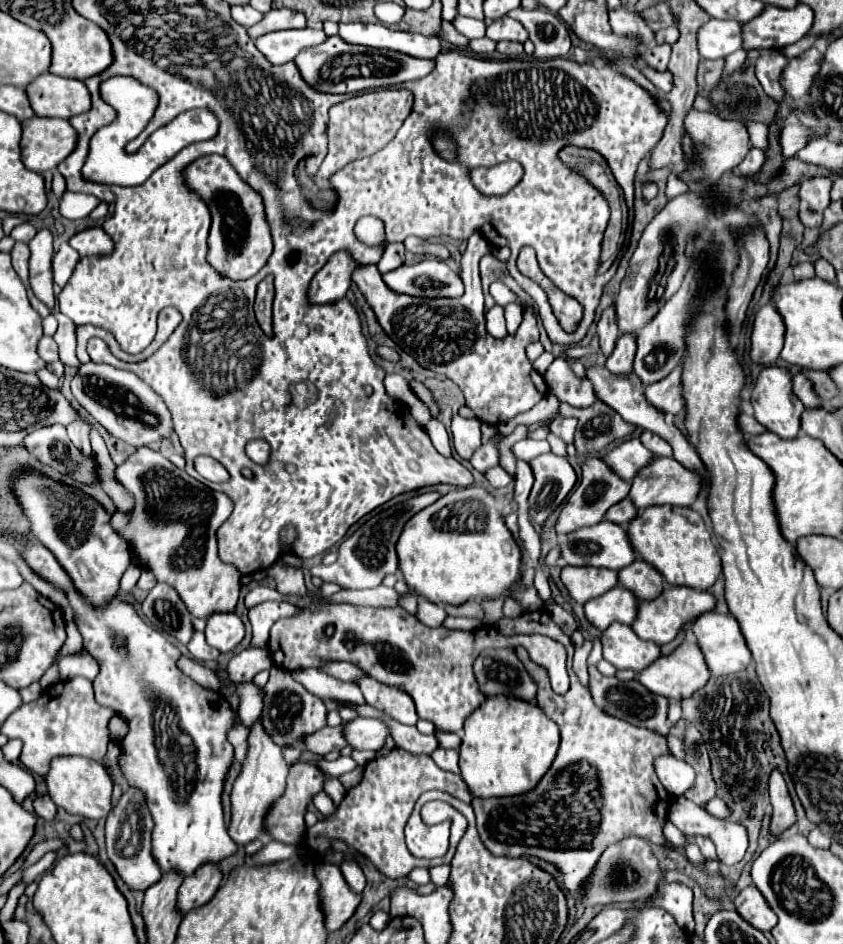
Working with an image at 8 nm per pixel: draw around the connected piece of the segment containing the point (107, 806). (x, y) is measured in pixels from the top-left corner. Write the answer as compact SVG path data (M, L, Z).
M58 757L52 761L46 775L46 787L52 801L70 815L84 819L106 819L112 811L112 779L102 763L86 757Z

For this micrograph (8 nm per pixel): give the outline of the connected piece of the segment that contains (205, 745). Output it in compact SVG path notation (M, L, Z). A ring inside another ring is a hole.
M12 535L8 541L22 545L20 555L22 555L24 563L40 579L44 579L46 583L50 583L56 589L62 589L66 593L70 607L74 611L74 623L76 623L80 635L84 637L84 649L100 665L100 673L94 679L96 701L109 707L115 713L124 715L124 718L134 718L134 722L128 719L129 731L120 743L120 767L122 767L124 779L132 787L138 787L140 791L144 791L144 795L146 795L146 803L148 803L148 809L154 819L152 847L154 847L154 857L156 857L160 869L164 873L180 871L184 875L192 875L200 865L204 865L208 861L220 863L224 857L232 855L236 851L236 845L228 837L228 831L224 825L224 811L222 811L222 791L224 791L228 769L232 767L232 761L234 761L234 747L232 747L232 759L226 761L226 757L224 757L224 761L222 761L222 745L228 749L228 743L230 743L228 731L234 727L234 711L232 711L230 703L226 701L226 697L222 693L208 691L208 689L200 687L196 681L192 681L190 677L186 677L176 665L180 659L178 647L174 643L170 643L162 633L158 633L152 625L144 623L132 603L128 603L116 595L110 603L106 603L106 607L94 607L94 605L86 603L86 599L76 591L76 587L70 583L70 575L66 575L66 571L56 561L56 557L40 541L36 541L34 537L30 537L28 541L22 541L16 535ZM160 701L170 703L170 707L178 715L180 731L186 733L186 737L188 737L188 741L170 743L166 753L160 753L160 749L154 743L156 733L154 733L152 715ZM228 709L232 711L232 721L224 719L224 723L222 723L222 713L226 715Z

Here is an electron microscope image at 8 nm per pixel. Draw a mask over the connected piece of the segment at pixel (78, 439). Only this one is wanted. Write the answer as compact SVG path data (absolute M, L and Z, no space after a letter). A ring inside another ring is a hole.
M80 419L80 421L70 423L66 429L68 429L68 437L74 443L74 447L78 447L84 455L90 455L90 441L88 441L90 427L88 427L88 423L84 419Z

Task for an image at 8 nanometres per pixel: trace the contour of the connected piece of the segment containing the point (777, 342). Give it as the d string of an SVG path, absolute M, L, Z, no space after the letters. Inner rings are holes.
M764 305L756 313L754 321L750 349L752 361L762 365L774 365L784 345L784 333L786 327L782 323L782 315L778 315L778 309L774 305Z

